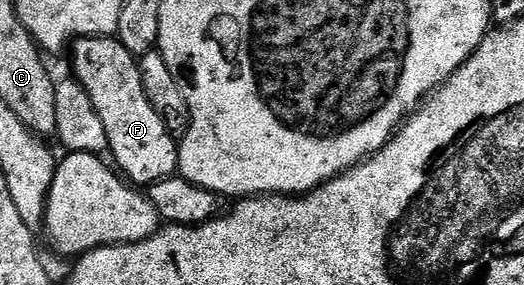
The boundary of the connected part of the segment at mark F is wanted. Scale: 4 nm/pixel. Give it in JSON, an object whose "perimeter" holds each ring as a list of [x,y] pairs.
{"perimeter":[[[86,35],[70,46],[70,53],[71,65],[75,68],[73,77],[93,101],[106,148],[107,145],[111,148],[118,172],[139,187],[172,176],[179,168],[177,139],[167,130],[161,115],[153,111],[153,103],[149,103],[145,95],[145,87],[141,87],[141,71],[136,54],[126,49],[114,36]]]}

